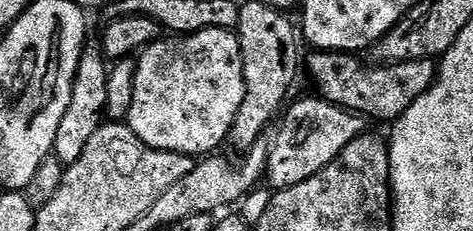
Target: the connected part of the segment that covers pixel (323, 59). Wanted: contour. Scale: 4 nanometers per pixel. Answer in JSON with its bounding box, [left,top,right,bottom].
[309,52,435,121]

